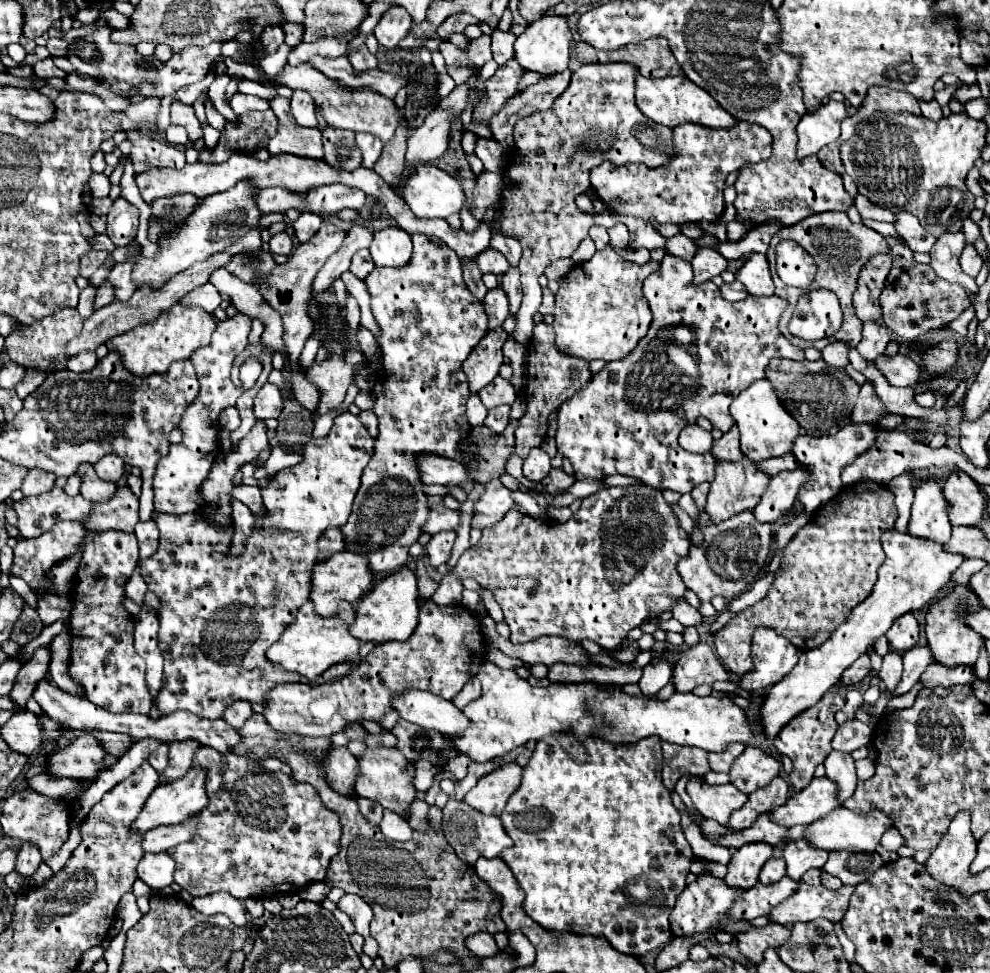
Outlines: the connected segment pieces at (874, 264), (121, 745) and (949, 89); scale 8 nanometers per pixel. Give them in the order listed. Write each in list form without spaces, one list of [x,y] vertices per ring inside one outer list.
[[[875,253],[861,267],[859,279],[857,279],[857,291],[853,293],[853,307],[861,321],[881,319],[879,295],[881,295],[881,289],[885,287],[885,277],[889,269],[891,269],[889,253]]]
[[[73,731],[73,733],[75,733],[75,737],[79,737],[81,733],[95,735],[105,745],[105,749],[115,757],[125,755],[133,747],[133,737],[129,737],[125,733],[93,733],[93,731]]]
[[[961,82],[955,84],[955,85],[947,85],[945,89],[935,92],[934,99],[937,101],[937,103],[943,107],[945,105],[948,105],[951,95],[954,93],[954,91],[962,86],[963,84]]]

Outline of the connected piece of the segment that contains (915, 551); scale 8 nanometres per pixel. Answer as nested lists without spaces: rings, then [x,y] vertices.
[[[887,529],[883,533],[881,545],[887,557],[879,567],[879,579],[873,593],[861,605],[857,605],[857,609],[853,609],[849,621],[839,625],[823,645],[803,651],[793,673],[789,673],[789,677],[767,691],[765,703],[761,707],[761,721],[769,737],[775,737],[785,723],[789,723],[803,709],[815,705],[833,685],[837,685],[843,671],[861,655],[865,655],[867,649],[873,647],[875,641],[889,631],[897,617],[907,611],[917,611],[931,599],[935,599],[965,559],[959,553],[945,551],[943,543],[939,541],[901,535],[895,529]]]

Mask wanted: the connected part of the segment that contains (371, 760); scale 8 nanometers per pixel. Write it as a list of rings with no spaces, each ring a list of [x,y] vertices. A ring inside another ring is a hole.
[[[367,749],[361,757],[361,777],[357,777],[357,785],[355,785],[355,791],[359,797],[365,797],[373,803],[379,803],[383,809],[389,809],[393,813],[397,813],[399,817],[407,819],[407,813],[409,813],[409,805],[413,803],[417,791],[415,791],[415,785],[413,785],[413,777],[415,777],[415,771],[413,771],[413,763],[409,763],[397,749],[379,749],[379,751],[371,751]],[[399,767],[409,767],[407,773],[403,773],[399,777]]]

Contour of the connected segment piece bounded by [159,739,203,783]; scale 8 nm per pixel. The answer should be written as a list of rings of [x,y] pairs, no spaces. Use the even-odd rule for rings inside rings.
[[[185,739],[185,741],[171,741],[169,743],[169,765],[163,771],[163,775],[159,777],[159,783],[165,781],[173,781],[183,777],[191,765],[193,765],[193,757],[195,753],[201,749],[203,745],[195,739]]]

